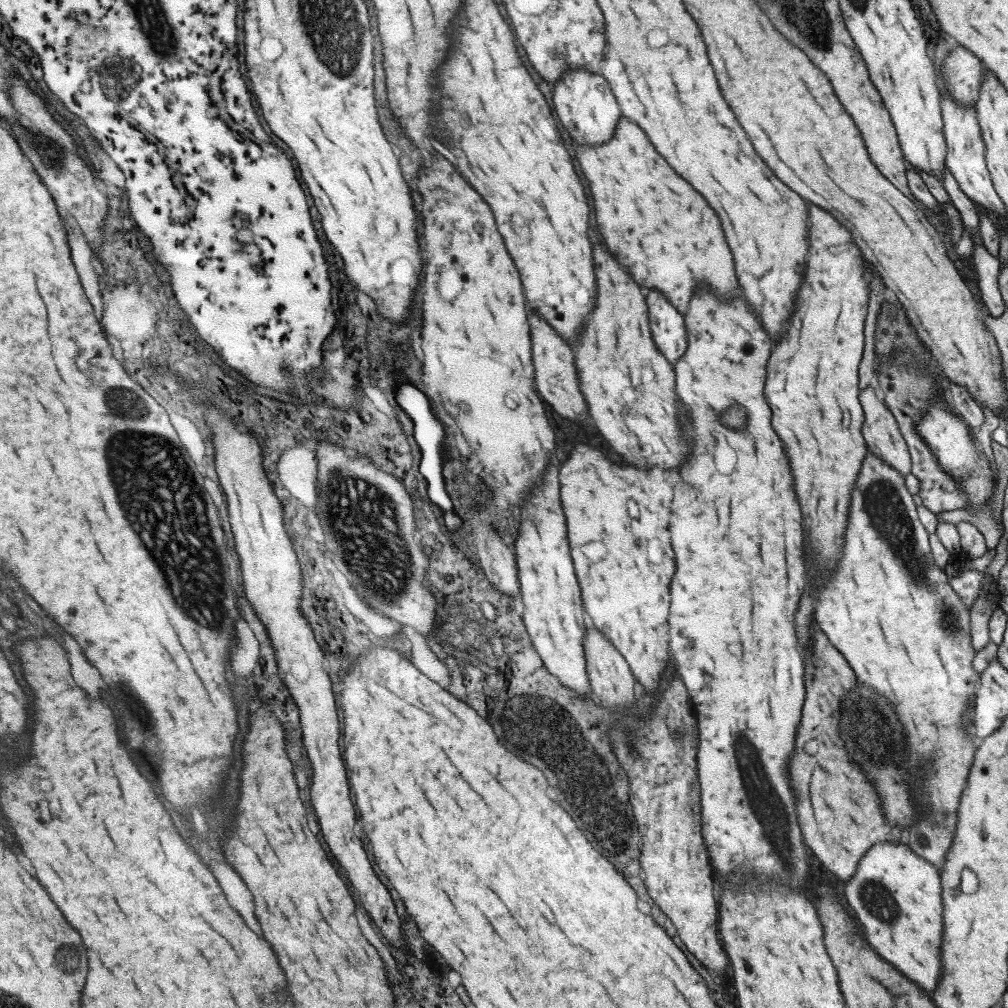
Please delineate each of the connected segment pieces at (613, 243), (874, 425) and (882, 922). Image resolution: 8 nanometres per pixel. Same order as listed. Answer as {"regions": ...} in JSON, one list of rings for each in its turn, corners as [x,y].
{"regions":[[[[621,115],[616,122],[612,139],[593,146],[575,144],[575,160],[579,160],[577,168],[587,182],[595,222],[599,226],[603,242],[607,244],[607,250],[617,256],[621,266],[629,268],[632,279],[644,291],[647,288],[659,290],[681,315],[687,311],[687,300],[693,294],[693,286],[701,280],[711,280],[711,288],[724,301],[733,299],[735,290],[729,288],[735,288],[737,280],[733,272],[733,260],[719,226],[719,218],[681,175],[677,176],[671,166],[663,162],[663,157],[653,148],[641,127]]],[[[874,386],[858,391],[858,401],[864,416],[861,434],[868,452],[878,456],[902,476],[909,474],[911,463],[908,446]]],[[[905,840],[899,843],[895,841],[881,841],[875,845],[871,845],[868,851],[864,852],[865,856],[861,858],[857,870],[844,881],[843,894],[845,894],[845,900],[849,904],[849,908],[854,912],[854,918],[857,920],[857,924],[863,928],[865,932],[866,941],[870,944],[870,947],[881,957],[884,961],[890,962],[899,972],[902,972],[909,980],[913,980],[920,989],[923,989],[929,996],[936,989],[938,982],[940,981],[940,944],[942,939],[942,906],[941,906],[941,887],[940,887],[940,875],[937,869],[934,869],[929,862],[925,862],[923,858],[917,857],[906,844]]]]}

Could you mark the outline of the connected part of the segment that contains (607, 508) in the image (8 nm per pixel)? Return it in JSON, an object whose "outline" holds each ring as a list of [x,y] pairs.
{"outline":[[[581,442],[573,444],[573,448],[569,450],[569,458],[561,464],[559,472],[559,498],[565,512],[569,552],[573,558],[585,617],[625,659],[634,680],[651,694],[657,690],[657,682],[669,662],[667,586],[673,574],[673,558],[669,556],[673,552],[669,548],[667,520],[671,512],[671,494],[675,482],[680,480],[679,474],[673,470],[639,470],[625,462],[623,466],[613,466],[613,462],[607,462],[607,458],[599,450]]]}

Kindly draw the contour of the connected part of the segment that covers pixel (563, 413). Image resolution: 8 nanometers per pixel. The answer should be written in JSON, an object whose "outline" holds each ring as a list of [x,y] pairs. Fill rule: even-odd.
{"outline":[[[526,309],[528,325],[530,330],[531,342],[531,358],[533,365],[533,381],[536,392],[543,400],[549,412],[555,412],[563,418],[573,420],[575,422],[586,422],[587,405],[579,390],[576,376],[576,367],[574,366],[573,347],[569,346],[560,337],[552,326],[543,320],[537,312]]]}

